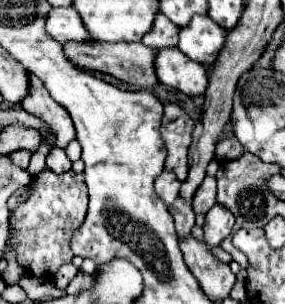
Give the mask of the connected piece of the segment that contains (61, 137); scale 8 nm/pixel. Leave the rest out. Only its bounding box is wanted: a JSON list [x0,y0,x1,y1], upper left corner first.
[22,73,74,147]

